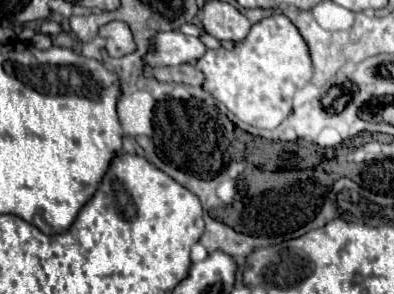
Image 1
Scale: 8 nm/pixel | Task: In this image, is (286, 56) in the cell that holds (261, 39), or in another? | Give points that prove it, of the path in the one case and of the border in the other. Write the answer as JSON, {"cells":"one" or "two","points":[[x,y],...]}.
{"cells":"one","points":[[274,46]]}

